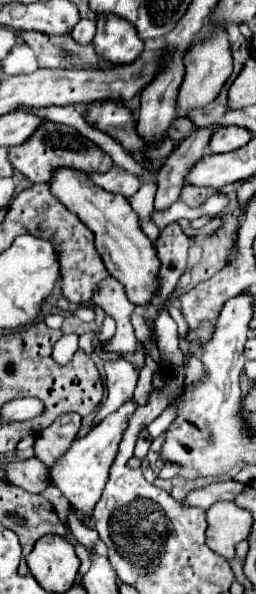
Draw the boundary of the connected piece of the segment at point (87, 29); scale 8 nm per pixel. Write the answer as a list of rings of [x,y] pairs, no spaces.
[[[80,20],[74,30],[72,30],[72,38],[78,44],[90,44],[92,38],[96,34],[96,22],[94,20]]]

